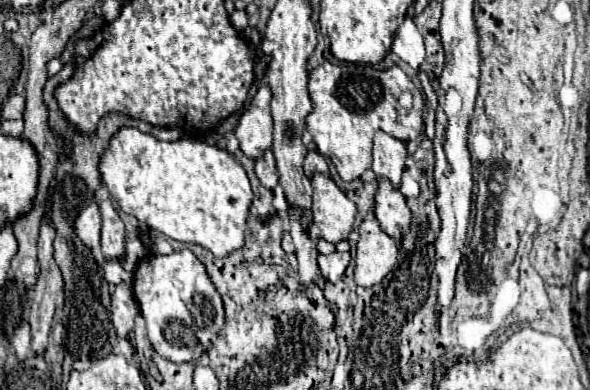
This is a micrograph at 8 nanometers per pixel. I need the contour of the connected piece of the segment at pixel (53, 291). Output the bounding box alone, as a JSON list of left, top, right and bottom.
[30,224,62,354]

